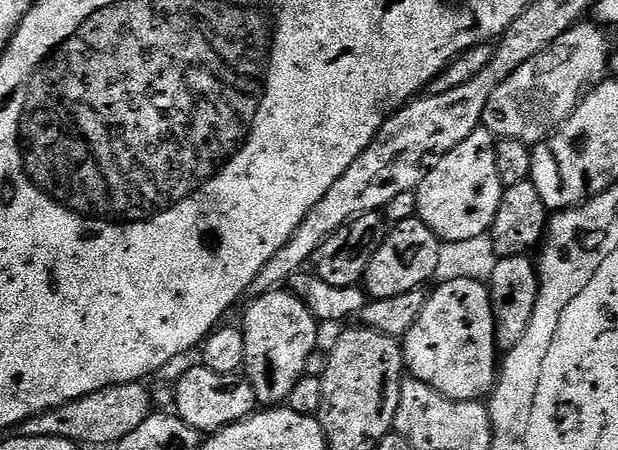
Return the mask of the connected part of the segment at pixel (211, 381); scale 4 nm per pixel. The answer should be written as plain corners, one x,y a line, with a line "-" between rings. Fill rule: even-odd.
203,366
192,368
174,384
174,412
181,416
194,431
201,434
220,432
226,426
245,420
257,411
256,395
243,375
214,374

